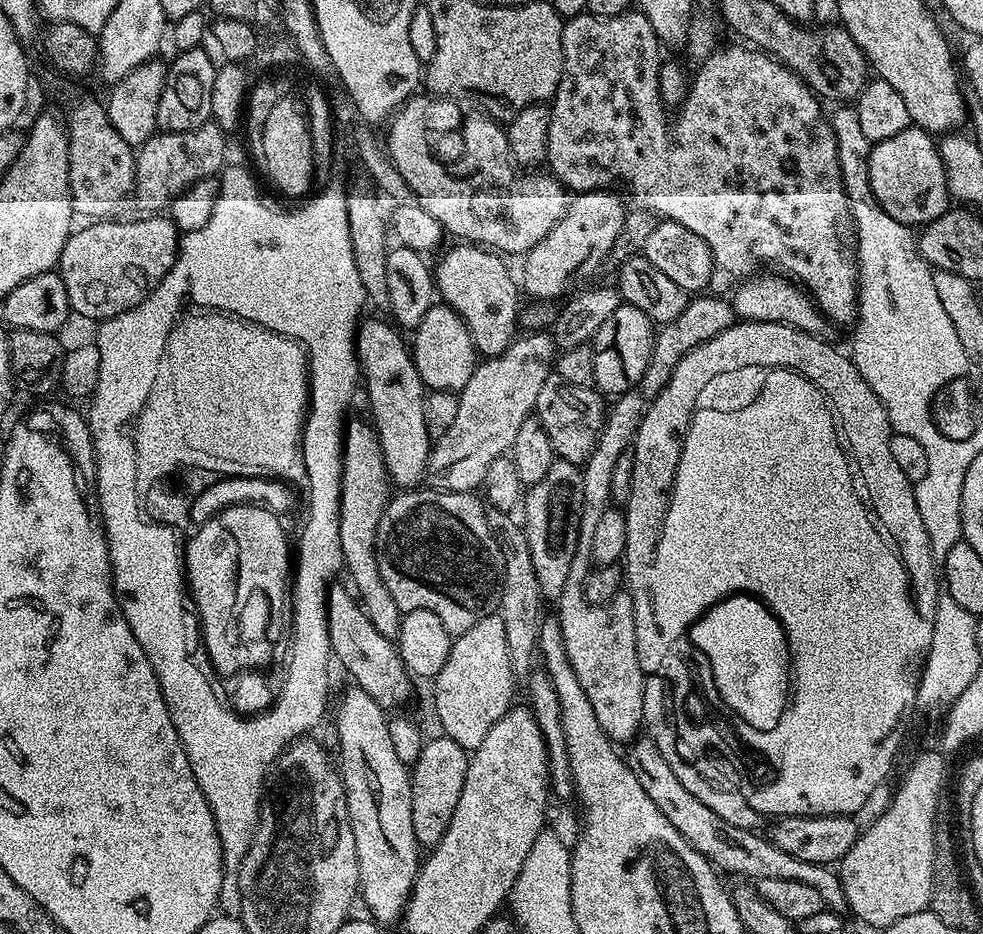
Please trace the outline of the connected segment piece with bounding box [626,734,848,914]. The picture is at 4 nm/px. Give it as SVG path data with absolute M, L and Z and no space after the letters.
M647 734L637 735L627 748L626 759L630 770L634 770L634 778L638 778L638 783L642 785L642 790L646 790L650 802L654 802L654 806L658 806L658 810L666 814L670 826L674 826L674 830L678 830L678 834L686 838L689 846L702 853L717 869L722 872L733 872L736 876L745 876L748 879L745 881L748 882L759 882L766 878L806 882L806 886L814 886L814 890L818 890L818 898L822 898L827 911L841 914L848 912L842 882L831 867L814 862L802 862L802 858L788 856L786 850L778 850L778 846L774 846L767 835L759 836L759 831L730 826L730 822L725 822L718 814L714 814L710 806L698 802L698 798L694 798L694 794L690 794L686 786L682 786L680 776L674 774L674 770L670 770L668 758L662 754L662 750L658 750L658 746L654 746Z

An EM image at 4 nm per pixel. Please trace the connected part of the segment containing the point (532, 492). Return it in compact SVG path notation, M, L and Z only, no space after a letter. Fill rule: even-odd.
M559 458L553 459L550 470L546 470L537 484L531 485L522 497L522 525L526 542L529 543L530 559L533 562L534 574L537 575L537 584L540 595L545 601L559 601L562 586L566 586L566 574L570 574L570 562L576 553L576 538L580 531L580 515L582 514L582 478L581 469L575 464Z

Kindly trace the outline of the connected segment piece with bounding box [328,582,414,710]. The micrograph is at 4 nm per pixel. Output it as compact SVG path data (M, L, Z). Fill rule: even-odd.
M336 582L328 589L328 637L332 656L340 659L341 666L352 675L351 683L355 687L366 690L366 694L370 694L370 698L374 698L381 708L396 708L411 698L413 677L404 667L397 645L389 637L374 630L359 599L345 588Z

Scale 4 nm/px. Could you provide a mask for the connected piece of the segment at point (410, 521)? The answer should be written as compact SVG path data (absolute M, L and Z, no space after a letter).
M404 490L393 495L384 508L382 518L378 522L376 531L376 561L378 562L378 574L382 574L382 582L386 584L386 590L390 590L390 598L400 607L401 613L410 610L430 610L430 614L438 614L442 618L442 626L452 637L461 636L474 622L493 615L497 611L497 600L500 599L501 560L499 548L495 544L491 528L487 524L487 511L485 505L479 499L475 500L472 492L437 492L435 490Z

